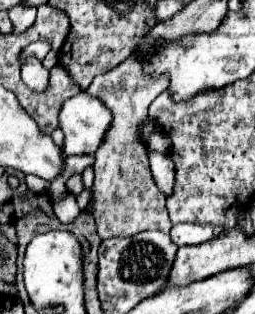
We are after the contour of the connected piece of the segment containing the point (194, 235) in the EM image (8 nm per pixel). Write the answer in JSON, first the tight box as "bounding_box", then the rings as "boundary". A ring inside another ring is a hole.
{"bounding_box":[171,224,227,246],"boundary":[[[175,224],[171,238],[177,246],[195,246],[219,238],[223,232],[227,232],[223,224]]]}

